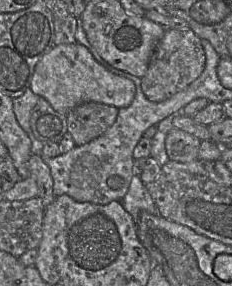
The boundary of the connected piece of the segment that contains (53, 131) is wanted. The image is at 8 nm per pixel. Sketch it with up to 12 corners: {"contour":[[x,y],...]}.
{"contour":[[38,98],[30,117],[35,138],[56,143],[66,116]]}

